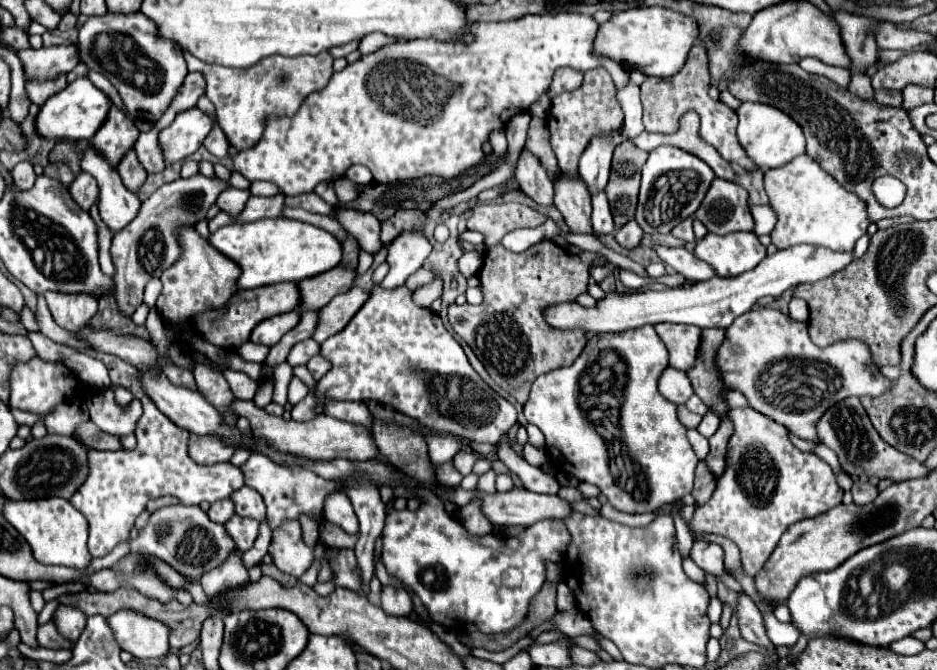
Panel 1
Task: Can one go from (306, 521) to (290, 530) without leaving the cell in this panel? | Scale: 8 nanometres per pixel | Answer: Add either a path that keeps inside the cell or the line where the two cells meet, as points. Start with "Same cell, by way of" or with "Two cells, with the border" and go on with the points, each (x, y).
Two cells, with the border (299, 520), (303, 531), (303, 539), (305, 543), (307, 543), (307, 545), (309, 545), (310, 547), (314, 548)

